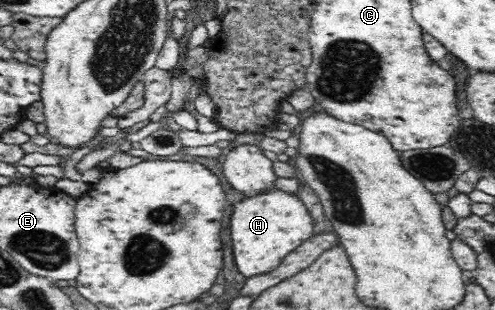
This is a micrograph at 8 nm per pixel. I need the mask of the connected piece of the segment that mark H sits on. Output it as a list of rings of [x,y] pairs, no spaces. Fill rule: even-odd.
[[[274,188],[252,198],[244,197],[235,204],[230,226],[234,261],[240,274],[247,279],[278,268],[290,252],[294,252],[313,235],[314,221],[296,194]]]

